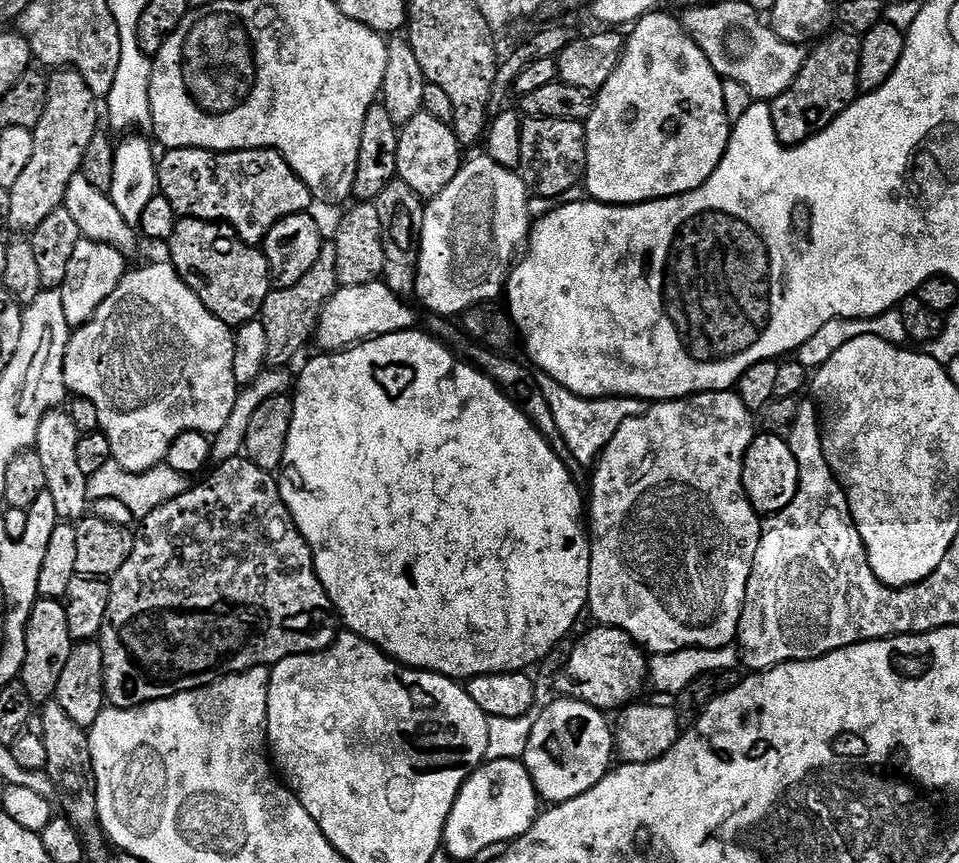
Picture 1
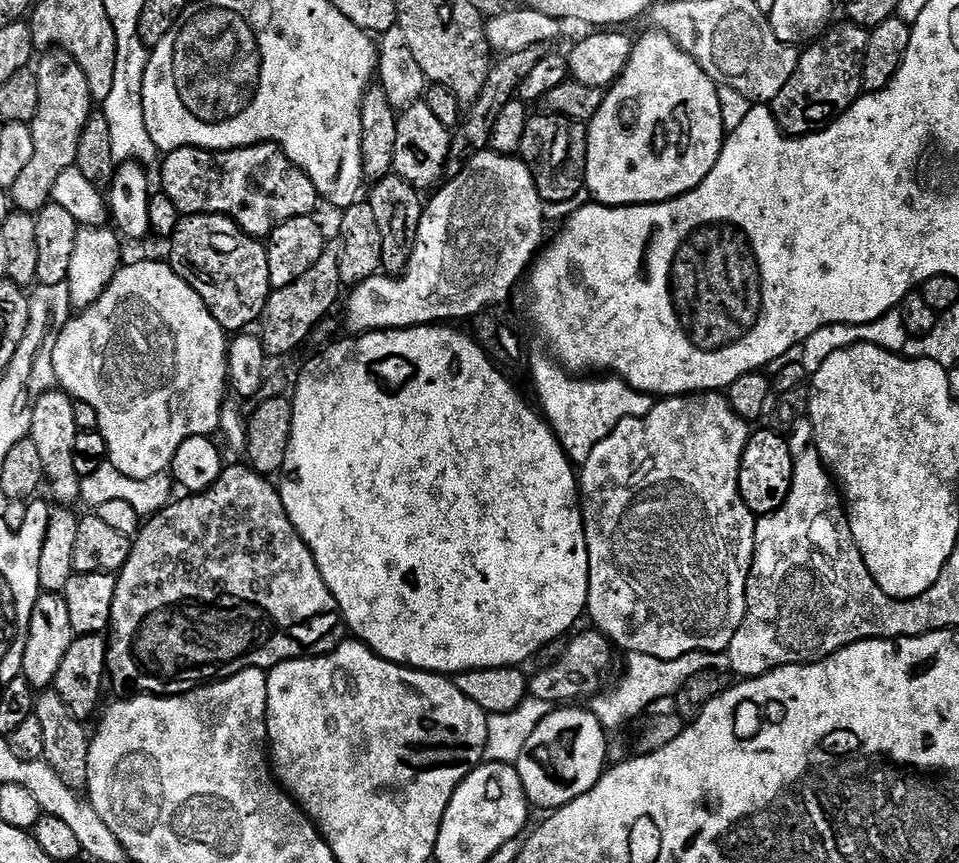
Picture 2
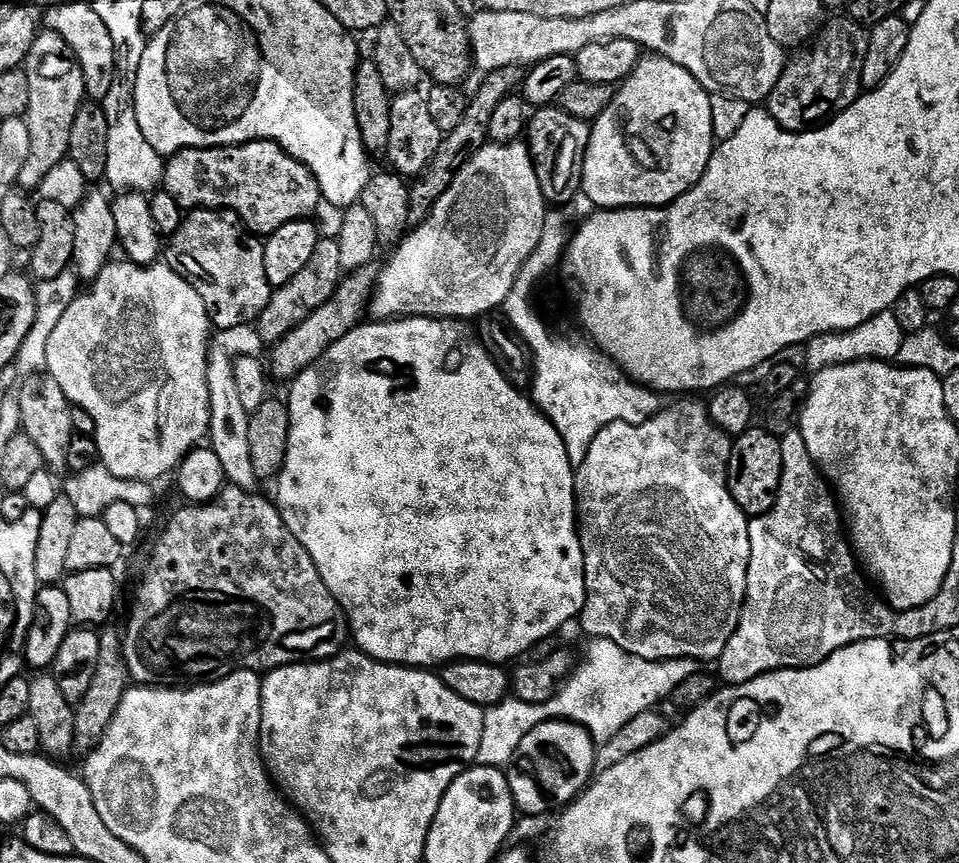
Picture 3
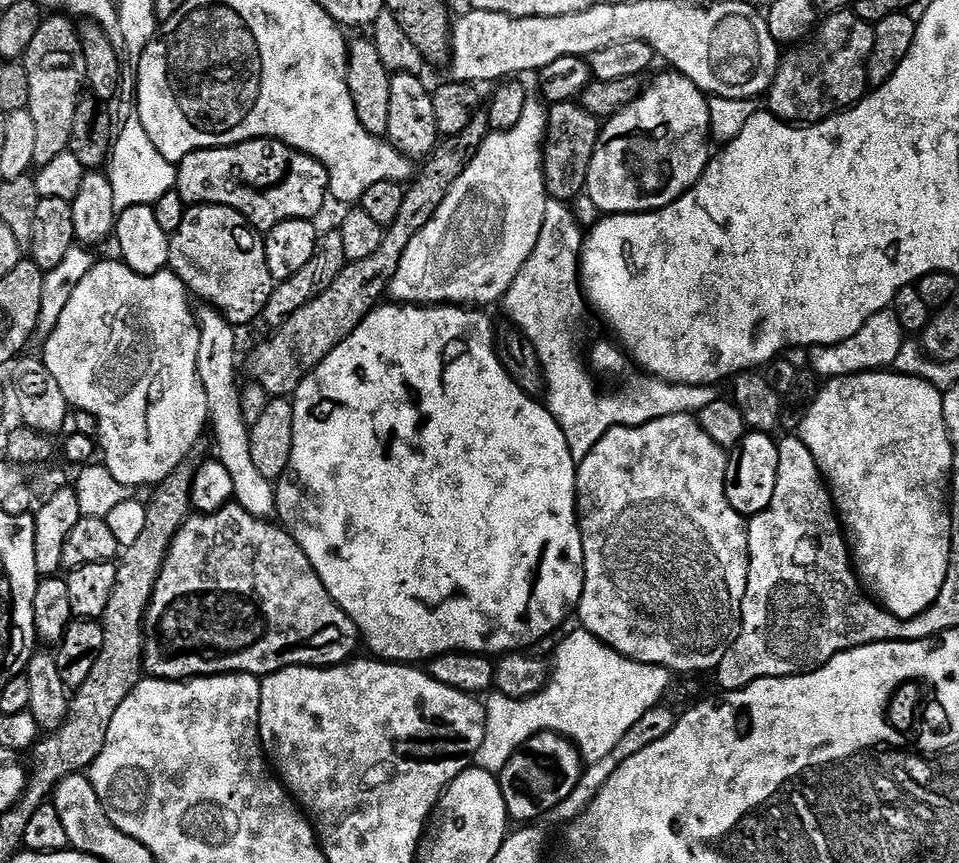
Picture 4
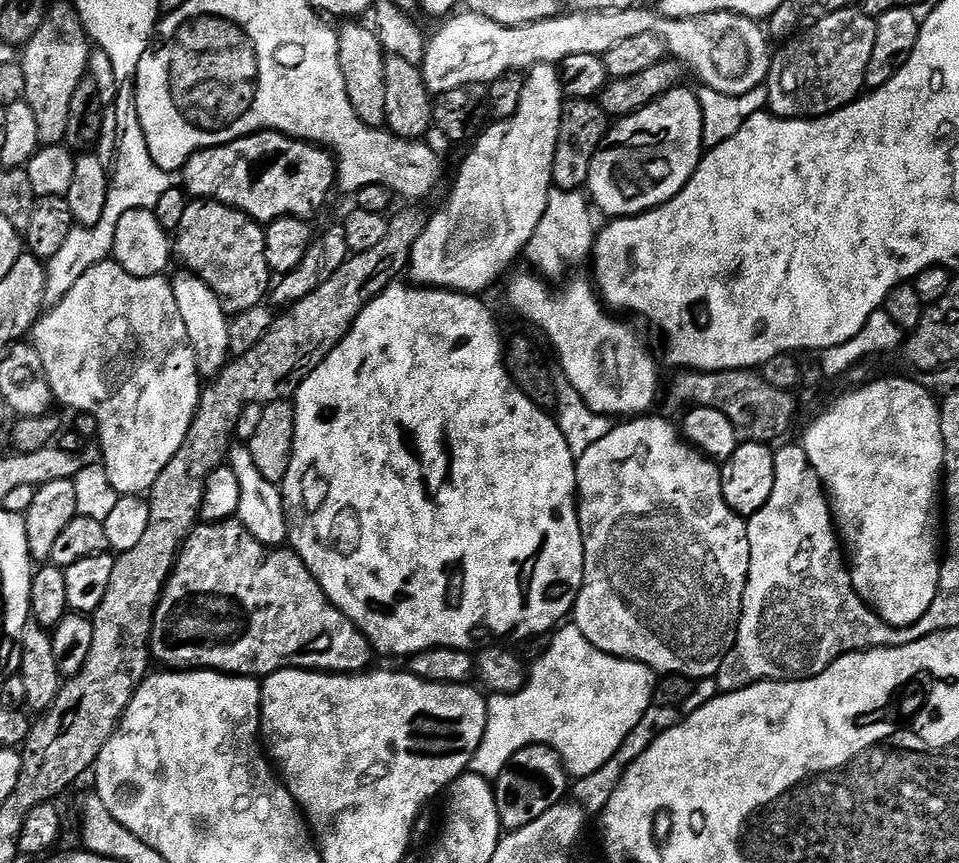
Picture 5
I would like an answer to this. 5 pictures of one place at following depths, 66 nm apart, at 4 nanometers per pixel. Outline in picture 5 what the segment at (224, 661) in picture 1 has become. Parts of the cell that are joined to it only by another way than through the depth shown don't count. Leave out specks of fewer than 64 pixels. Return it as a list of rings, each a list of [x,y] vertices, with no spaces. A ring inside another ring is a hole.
[[[233,518],[217,524],[197,523],[186,538],[152,619],[150,656],[168,670],[211,670],[263,678],[284,668],[329,674],[363,672],[371,665],[374,649],[358,625],[328,601],[300,556],[284,546],[267,548]]]

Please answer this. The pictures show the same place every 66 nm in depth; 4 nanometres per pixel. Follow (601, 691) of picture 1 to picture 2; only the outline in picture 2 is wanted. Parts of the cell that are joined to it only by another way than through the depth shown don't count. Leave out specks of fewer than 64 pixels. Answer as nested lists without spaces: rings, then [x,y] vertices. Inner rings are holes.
[[[577,631],[571,637],[573,640],[565,646],[564,653],[549,668],[531,673],[528,691],[533,701],[541,700],[544,704],[552,704],[548,706],[560,706],[565,702],[580,702],[583,696],[595,697],[601,691],[602,685],[605,683],[605,681],[603,682],[604,675],[607,674],[608,667],[612,664],[614,645],[603,632],[591,631]]]

